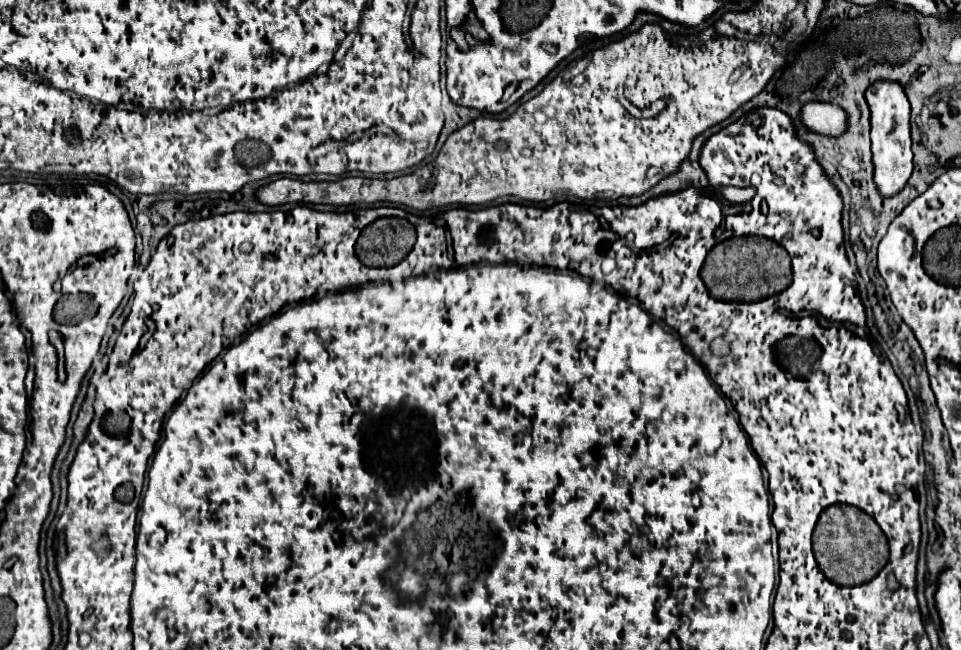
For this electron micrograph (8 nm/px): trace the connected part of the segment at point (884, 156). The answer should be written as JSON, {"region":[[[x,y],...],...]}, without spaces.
{"region":[[[880,80],[870,86],[866,100],[872,112],[872,164],[874,182],[880,196],[890,198],[904,190],[912,174],[912,150],[910,150],[910,104],[904,88],[898,82]]]}

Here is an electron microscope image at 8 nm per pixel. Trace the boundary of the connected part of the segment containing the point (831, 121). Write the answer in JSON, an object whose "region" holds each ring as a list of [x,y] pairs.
{"region":[[[806,102],[800,110],[802,124],[816,134],[842,136],[848,130],[848,114],[832,102]]]}

